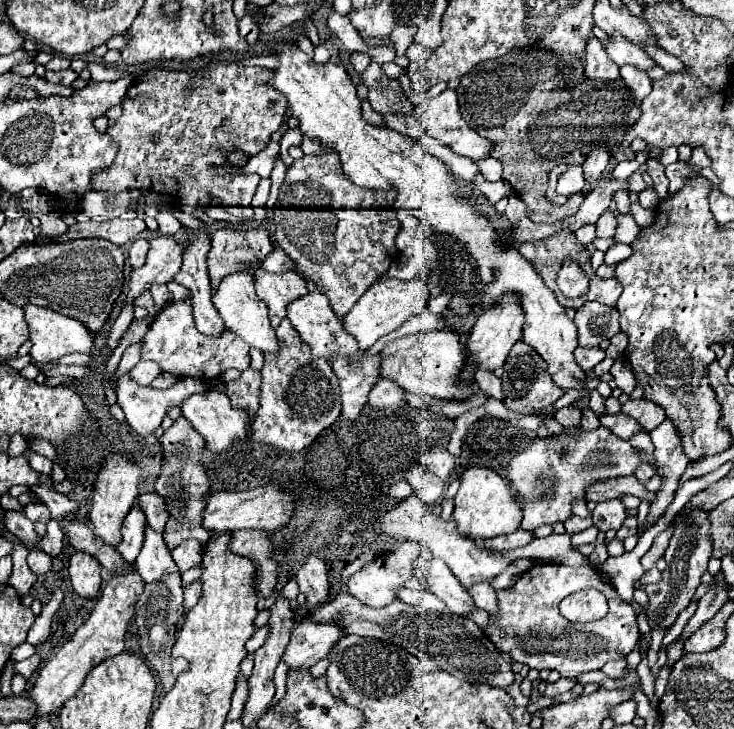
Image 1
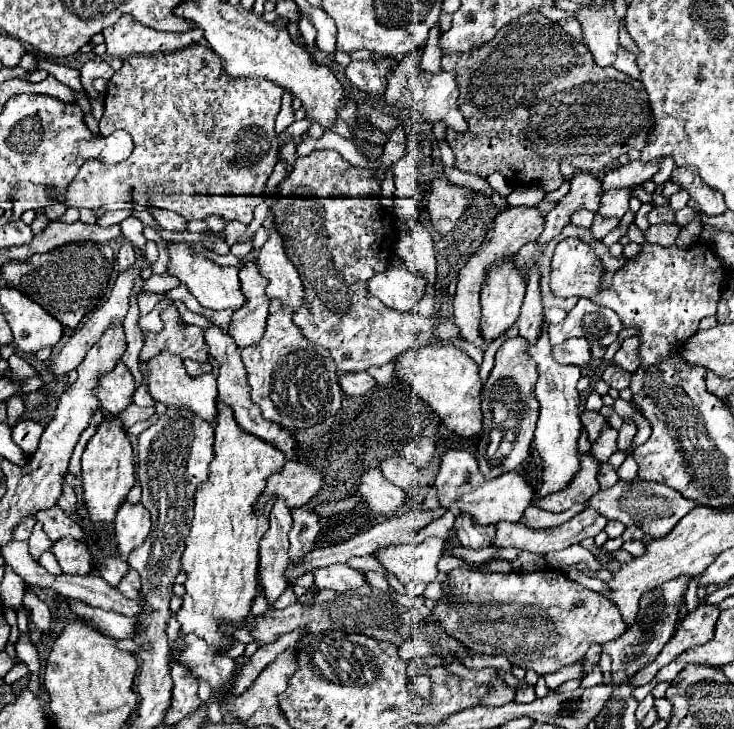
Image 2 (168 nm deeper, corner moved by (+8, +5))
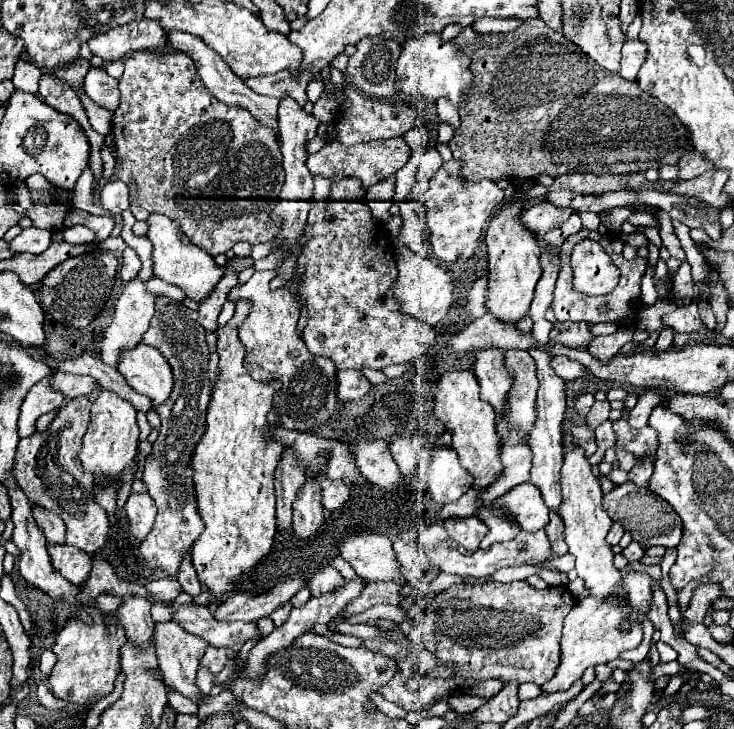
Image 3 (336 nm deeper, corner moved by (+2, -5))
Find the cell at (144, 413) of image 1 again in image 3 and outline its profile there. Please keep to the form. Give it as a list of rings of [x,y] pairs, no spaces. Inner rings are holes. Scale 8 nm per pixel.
[[[54,371],[52,383],[54,383],[56,389],[64,391],[64,395],[70,397],[70,399],[80,397],[80,395],[92,395],[98,389],[98,381],[94,377],[62,373],[62,371]]]

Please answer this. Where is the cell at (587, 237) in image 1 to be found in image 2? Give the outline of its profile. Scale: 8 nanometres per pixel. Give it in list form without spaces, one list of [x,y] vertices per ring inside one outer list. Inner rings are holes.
[[[578,209],[576,213],[572,213],[572,225],[576,225],[576,227],[590,227],[592,225],[592,217],[594,217],[594,213],[592,211],[588,211],[588,209]]]

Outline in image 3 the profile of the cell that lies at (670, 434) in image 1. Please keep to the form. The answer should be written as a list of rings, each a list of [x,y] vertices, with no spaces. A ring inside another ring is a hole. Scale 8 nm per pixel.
[[[632,541],[632,543],[622,551],[622,555],[624,555],[628,561],[638,561],[638,559],[644,555],[644,549],[642,549],[640,543]]]

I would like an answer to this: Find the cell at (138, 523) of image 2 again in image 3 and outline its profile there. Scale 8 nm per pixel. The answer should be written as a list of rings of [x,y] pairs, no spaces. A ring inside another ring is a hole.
[[[132,493],[124,505],[124,513],[128,519],[130,535],[138,543],[142,543],[154,525],[154,517],[156,517],[154,501],[150,499],[148,493]]]

